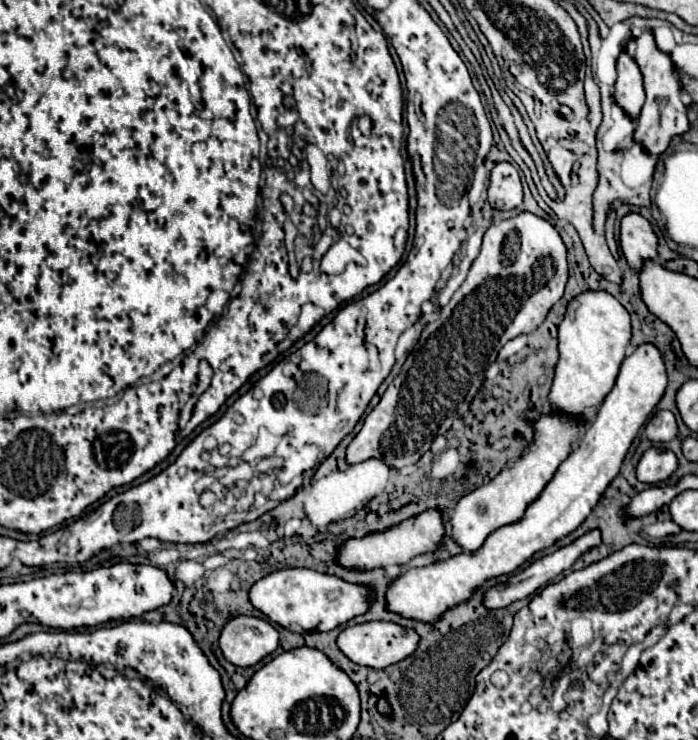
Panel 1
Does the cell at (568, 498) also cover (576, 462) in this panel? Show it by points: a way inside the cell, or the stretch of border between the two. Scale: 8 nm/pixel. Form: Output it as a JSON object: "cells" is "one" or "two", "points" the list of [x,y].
{"cells":"one","points":[[571,480]]}

